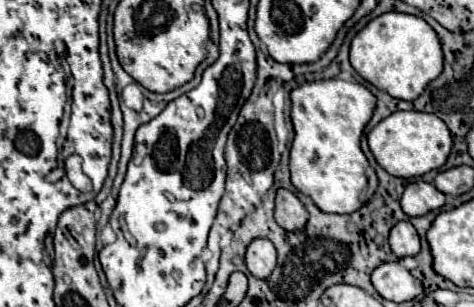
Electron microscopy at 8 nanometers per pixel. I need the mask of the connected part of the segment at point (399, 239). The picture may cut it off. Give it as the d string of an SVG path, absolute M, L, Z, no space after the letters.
M398 222L390 232L390 248L396 258L416 256L420 252L420 238L410 222Z

